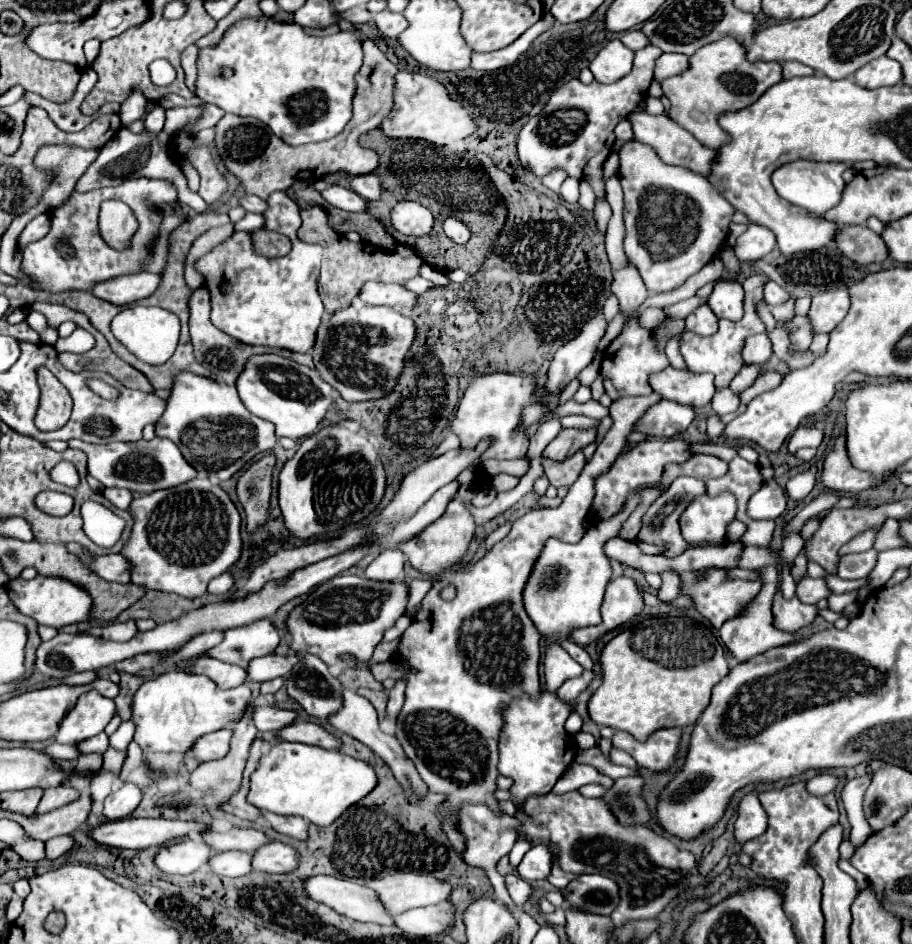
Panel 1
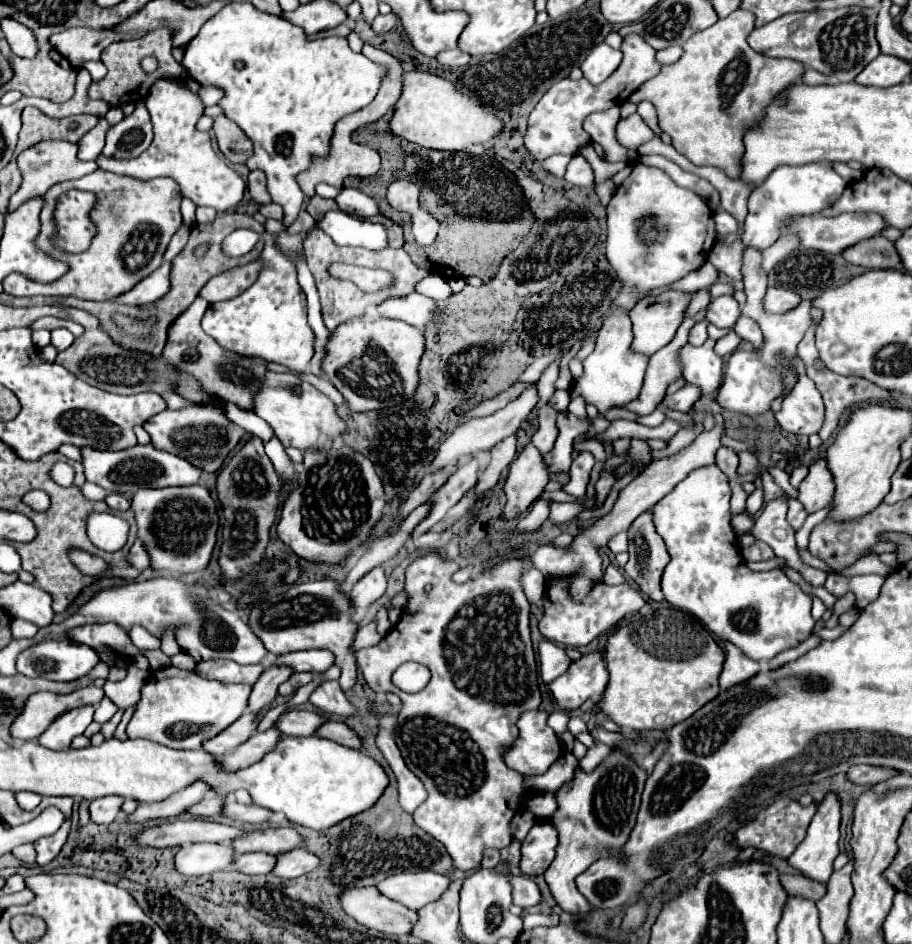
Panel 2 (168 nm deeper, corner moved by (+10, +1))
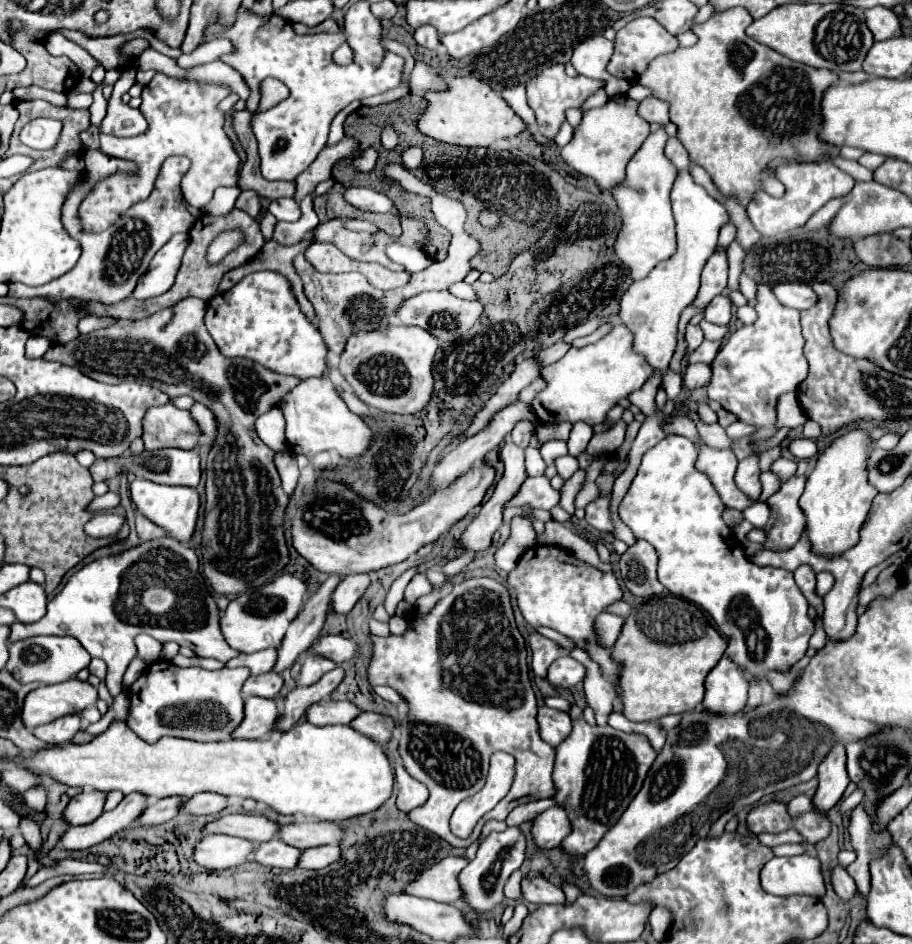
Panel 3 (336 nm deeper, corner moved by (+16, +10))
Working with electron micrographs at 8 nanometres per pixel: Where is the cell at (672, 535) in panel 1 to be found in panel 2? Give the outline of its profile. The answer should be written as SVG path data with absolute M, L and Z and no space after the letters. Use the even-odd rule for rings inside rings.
M648 511L634 519L634 523L628 529L628 539L630 559L624 565L626 577L632 579L638 585L638 589L652 601L664 601L660 577L670 561L670 555L666 551L664 539L658 533L654 533L652 515Z

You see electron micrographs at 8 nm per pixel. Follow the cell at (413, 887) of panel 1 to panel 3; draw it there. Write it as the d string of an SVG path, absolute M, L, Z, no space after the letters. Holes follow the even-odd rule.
M448 856L436 862L432 868L420 872L412 882L404 884L404 892L430 898L436 902L456 902L460 898L460 886L456 886L456 874L468 864L464 856Z

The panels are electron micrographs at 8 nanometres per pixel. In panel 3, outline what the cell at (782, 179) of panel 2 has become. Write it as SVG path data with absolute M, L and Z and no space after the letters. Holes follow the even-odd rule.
M800 162L800 164L782 164L776 168L774 176L786 186L782 198L774 198L764 190L758 190L748 204L748 218L752 226L762 236L776 236L790 232L802 226L818 208L822 208L830 198L840 198L850 194L854 186L854 178L836 168L832 162Z

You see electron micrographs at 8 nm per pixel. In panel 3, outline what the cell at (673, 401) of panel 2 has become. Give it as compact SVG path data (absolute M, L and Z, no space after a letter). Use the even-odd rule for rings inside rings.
M696 364L696 366L688 366L686 368L686 374L682 376L682 386L688 388L688 390L694 390L694 388L702 388L704 384L708 384L712 376L712 370L708 364Z

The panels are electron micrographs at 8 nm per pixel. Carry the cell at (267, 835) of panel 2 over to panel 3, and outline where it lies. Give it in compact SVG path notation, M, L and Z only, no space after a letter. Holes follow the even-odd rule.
M302 822L282 826L276 838L304 850L320 844L336 844L342 838L342 830L334 822Z

